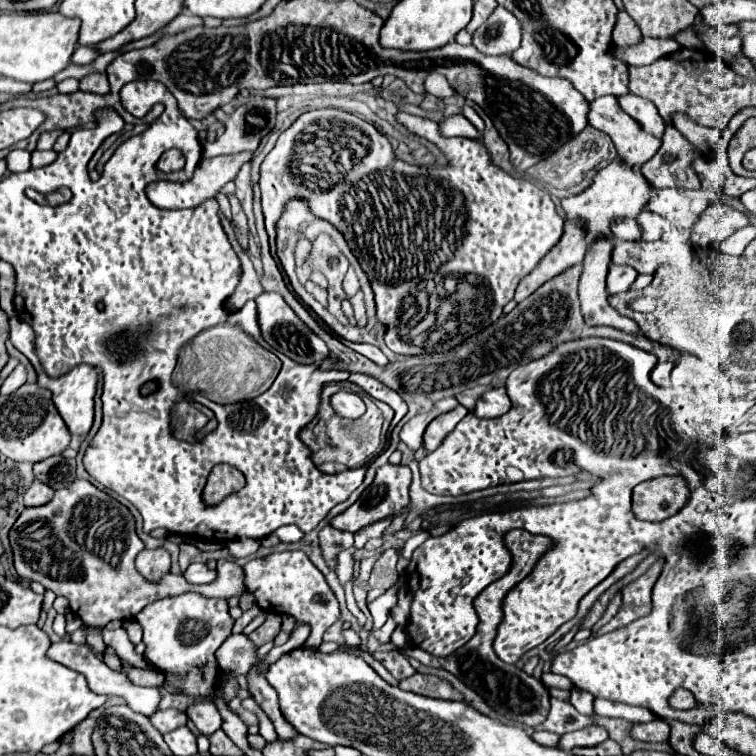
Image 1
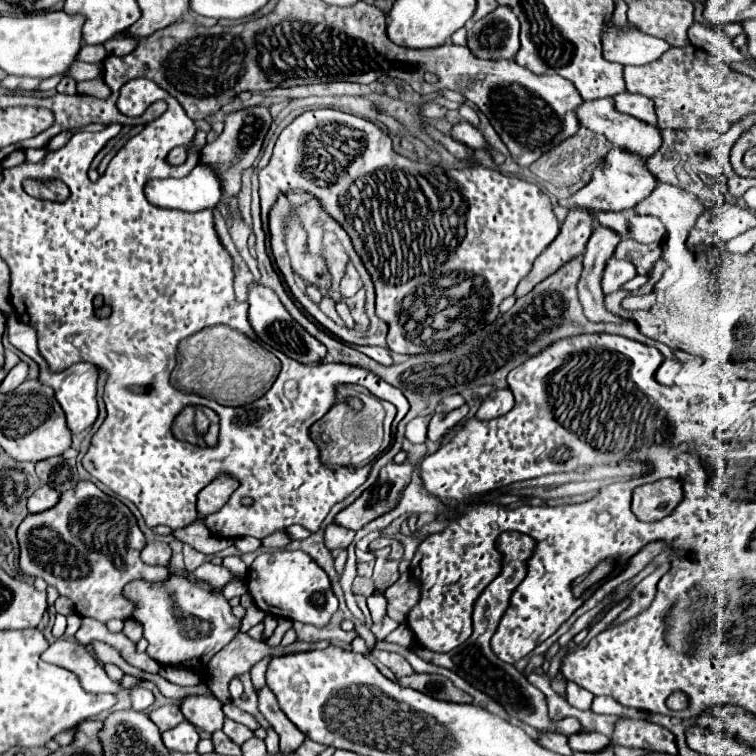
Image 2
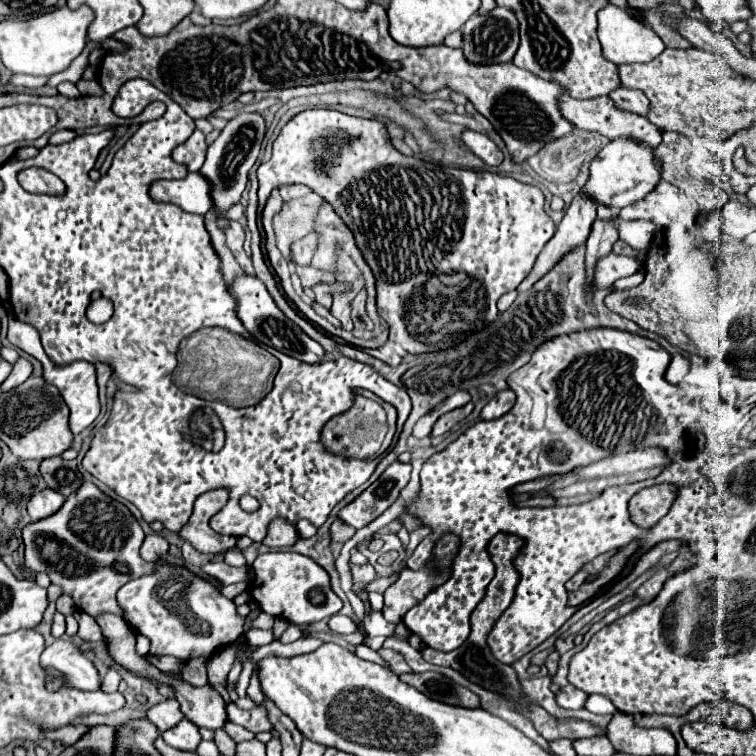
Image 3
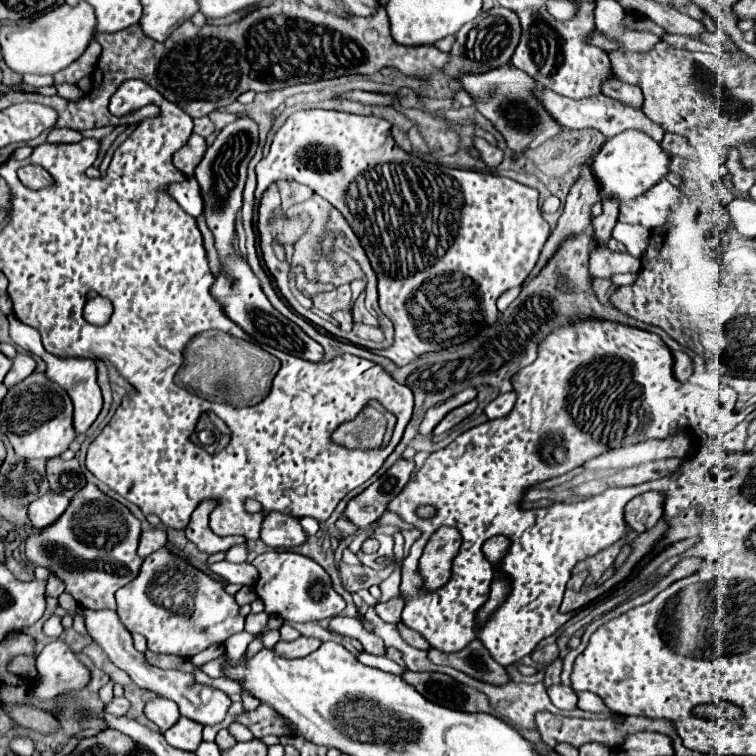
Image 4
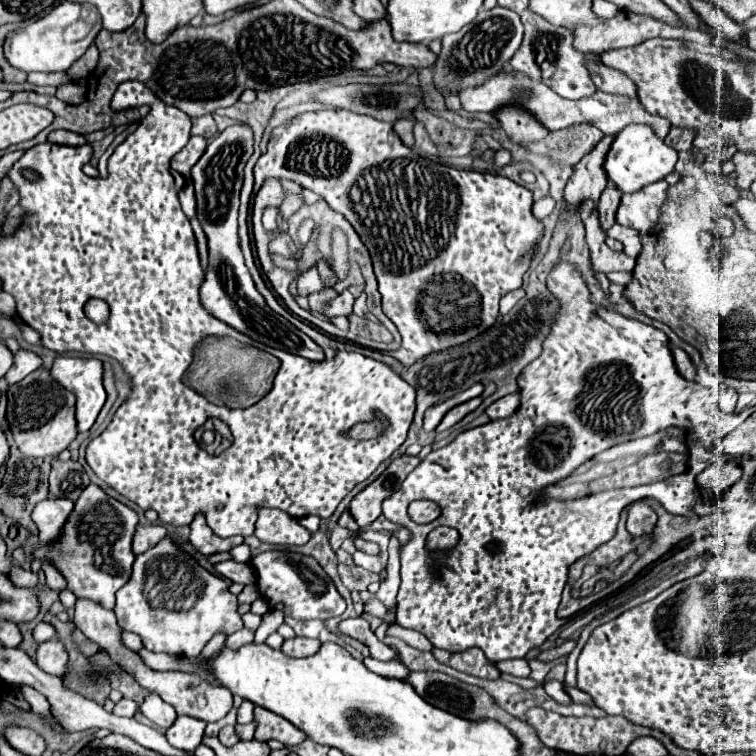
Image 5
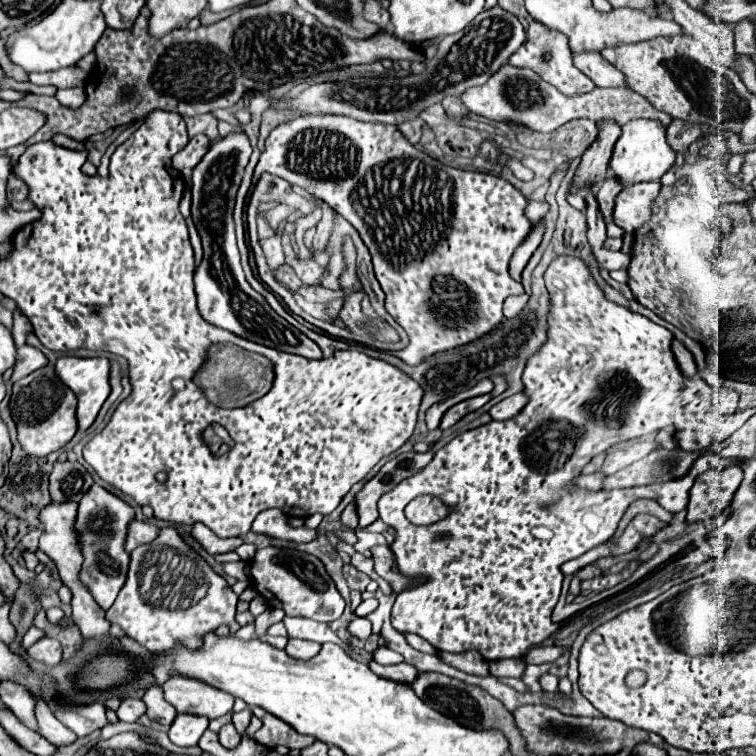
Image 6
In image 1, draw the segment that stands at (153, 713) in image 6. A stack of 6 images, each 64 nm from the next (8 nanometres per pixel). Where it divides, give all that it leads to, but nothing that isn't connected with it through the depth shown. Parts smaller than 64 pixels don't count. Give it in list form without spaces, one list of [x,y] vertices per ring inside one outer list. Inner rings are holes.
[[[168,708],[168,710],[156,712],[150,720],[152,720],[154,728],[156,728],[160,734],[166,734],[166,732],[172,732],[172,730],[184,726],[186,720],[188,720],[188,716],[186,716],[184,712],[178,712],[178,710],[174,710],[174,708]]]

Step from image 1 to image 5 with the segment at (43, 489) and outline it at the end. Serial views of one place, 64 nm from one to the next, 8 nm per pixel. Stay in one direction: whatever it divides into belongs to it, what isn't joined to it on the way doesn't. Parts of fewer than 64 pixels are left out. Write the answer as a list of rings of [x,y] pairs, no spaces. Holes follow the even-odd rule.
[[[52,496],[48,500],[42,500],[40,504],[36,504],[36,508],[32,510],[32,520],[38,526],[42,544],[54,542],[60,536],[60,530],[66,522],[68,514],[72,512],[72,506],[74,506],[72,500],[52,498]]]

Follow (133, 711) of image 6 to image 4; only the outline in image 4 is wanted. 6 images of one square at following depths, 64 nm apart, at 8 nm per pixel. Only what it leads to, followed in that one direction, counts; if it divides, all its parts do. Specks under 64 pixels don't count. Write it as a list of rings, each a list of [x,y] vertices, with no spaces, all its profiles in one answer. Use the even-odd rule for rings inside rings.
[[[114,696],[110,704],[104,704],[104,710],[106,710],[108,714],[112,714],[112,716],[124,716],[128,708],[130,708],[130,702],[128,702],[124,696],[120,696],[120,698]]]

